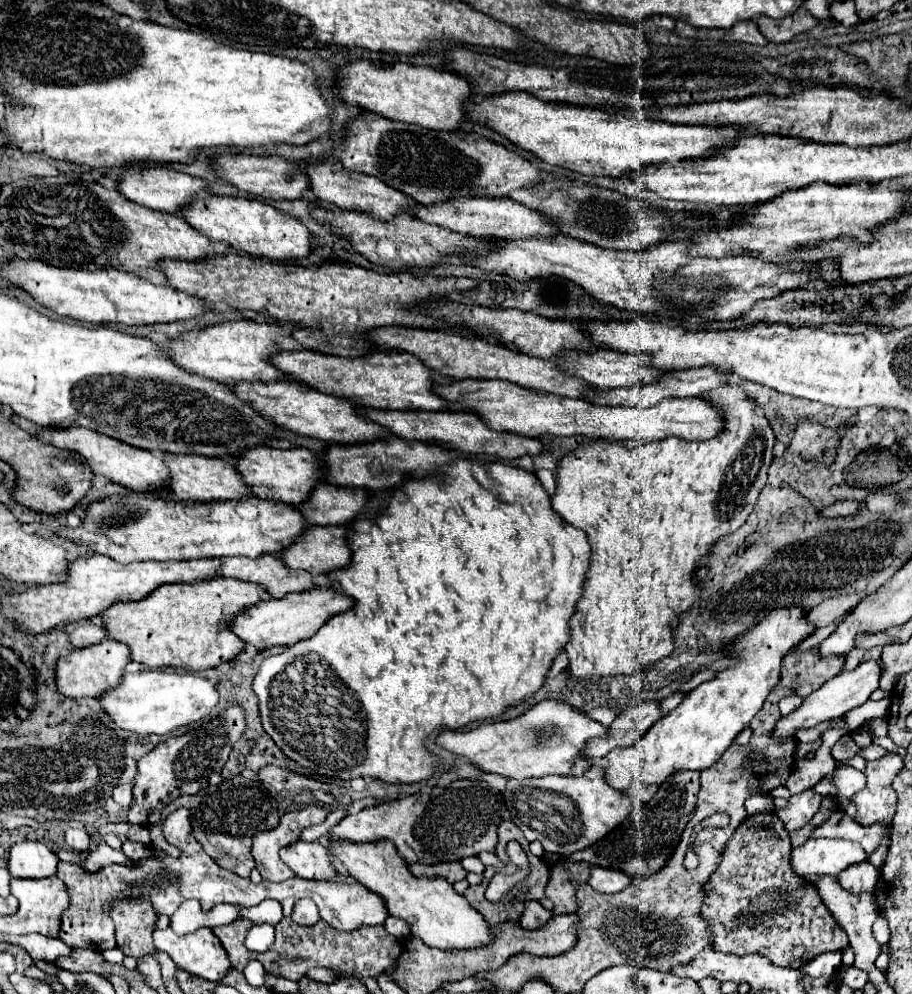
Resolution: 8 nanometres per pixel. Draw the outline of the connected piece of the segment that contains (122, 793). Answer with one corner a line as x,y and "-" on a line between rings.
122,785
122,787
116,787
114,793
112,793
112,799
122,805
122,807
128,807
132,803
132,793
130,793
130,785

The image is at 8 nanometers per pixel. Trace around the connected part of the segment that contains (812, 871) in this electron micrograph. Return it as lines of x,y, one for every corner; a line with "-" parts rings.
808,839
802,847
792,851
792,869
806,879
818,875
838,875
846,867
866,859
864,849
854,841
844,839

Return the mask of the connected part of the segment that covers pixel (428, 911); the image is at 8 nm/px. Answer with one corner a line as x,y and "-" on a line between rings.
326,839
328,851
336,857
344,869
366,889
378,893
386,899
386,906
391,916
408,921
410,933
420,937
428,947
436,949
470,949
488,945
492,933
488,923
476,909
458,895
452,885
436,877
414,877
406,861
396,853
396,847
390,841
372,841
368,845
356,845
354,841
332,841

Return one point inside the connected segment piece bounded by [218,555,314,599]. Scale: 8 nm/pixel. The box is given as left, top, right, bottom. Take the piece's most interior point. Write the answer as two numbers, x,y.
267,570

